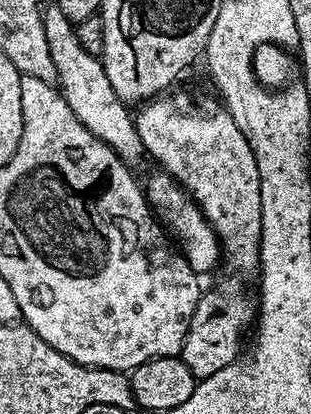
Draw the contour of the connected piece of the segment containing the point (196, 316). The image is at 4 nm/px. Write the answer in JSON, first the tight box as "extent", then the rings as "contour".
{"extent":[181,282,256,380],"contour":[[[222,282],[203,293],[202,299],[196,304],[196,312],[192,312],[192,324],[188,324],[188,336],[184,336],[181,357],[188,368],[192,368],[195,380],[212,376],[212,372],[220,372],[220,368],[228,368],[228,364],[239,361],[242,350],[242,330],[251,329],[256,318],[256,306],[250,303],[246,290],[238,282]]]}

